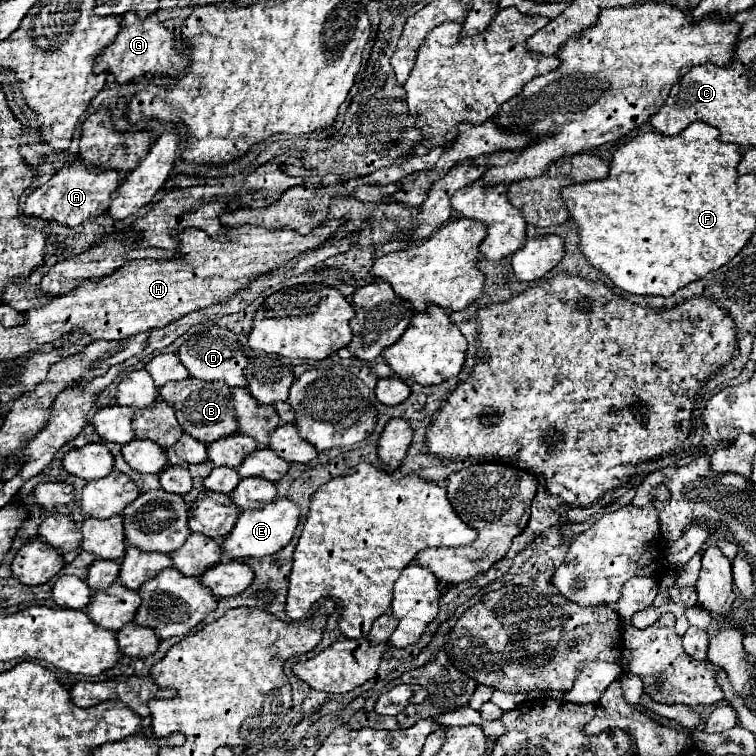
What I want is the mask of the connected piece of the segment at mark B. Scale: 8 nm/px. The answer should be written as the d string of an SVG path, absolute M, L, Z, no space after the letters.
M187 378L181 382L169 382L163 388L159 388L159 396L173 406L175 416L181 424L181 428L195 436L195 440L201 440L205 444L211 444L213 440L219 440L223 436L229 436L237 430L235 426L235 412L233 412L233 398L231 388L221 382L205 382L197 378Z

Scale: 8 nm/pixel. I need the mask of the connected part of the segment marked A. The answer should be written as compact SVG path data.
M75 160L61 170L57 170L49 182L35 188L27 200L25 200L25 214L39 216L45 220L57 220L65 226L77 226L83 220L91 216L99 216L109 208L111 192L119 184L119 172L117 170L95 170L87 168L81 160Z

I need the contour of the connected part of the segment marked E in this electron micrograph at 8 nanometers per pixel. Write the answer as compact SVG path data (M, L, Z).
M285 498L271 502L261 510L245 510L235 520L233 530L221 540L221 550L223 550L221 562L227 562L227 556L229 560L249 560L249 558L259 560L263 556L271 556L293 538L297 524L299 524L299 508L297 504Z

